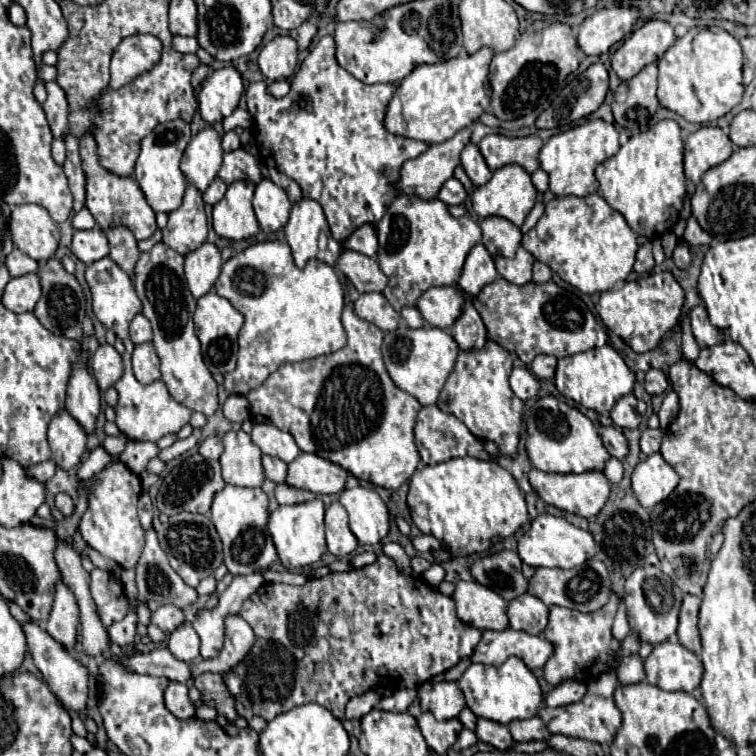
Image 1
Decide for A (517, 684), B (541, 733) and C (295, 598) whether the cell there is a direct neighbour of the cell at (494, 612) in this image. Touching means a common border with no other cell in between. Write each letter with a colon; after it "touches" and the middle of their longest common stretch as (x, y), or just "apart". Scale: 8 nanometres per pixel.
A: apart
B: apart
C: touches (462, 620)

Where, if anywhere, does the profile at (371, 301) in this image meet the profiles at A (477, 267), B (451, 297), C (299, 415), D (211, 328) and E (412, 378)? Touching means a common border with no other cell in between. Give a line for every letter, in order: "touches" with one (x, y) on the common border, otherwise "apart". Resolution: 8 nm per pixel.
A: apart
B: apart
C: touches (365, 319)
D: apart
E: touches (392, 330)

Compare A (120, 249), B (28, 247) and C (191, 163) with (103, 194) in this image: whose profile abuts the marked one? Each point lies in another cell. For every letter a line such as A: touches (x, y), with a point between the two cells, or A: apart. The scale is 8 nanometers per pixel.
A: touches (127, 228)
B: apart
C: apart

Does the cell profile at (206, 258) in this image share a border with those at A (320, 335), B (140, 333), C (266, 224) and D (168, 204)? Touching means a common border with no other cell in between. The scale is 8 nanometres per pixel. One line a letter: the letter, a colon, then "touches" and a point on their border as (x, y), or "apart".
A: touches (218, 276)
B: apart
C: apart
D: apart

